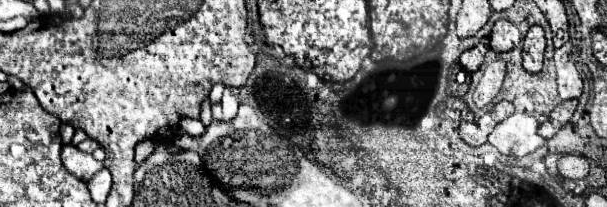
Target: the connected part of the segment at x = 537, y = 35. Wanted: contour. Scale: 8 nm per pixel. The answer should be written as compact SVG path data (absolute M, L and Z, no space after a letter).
M540 25L530 27L530 31L524 37L524 69L530 73L538 73L542 69L544 59L544 29Z

